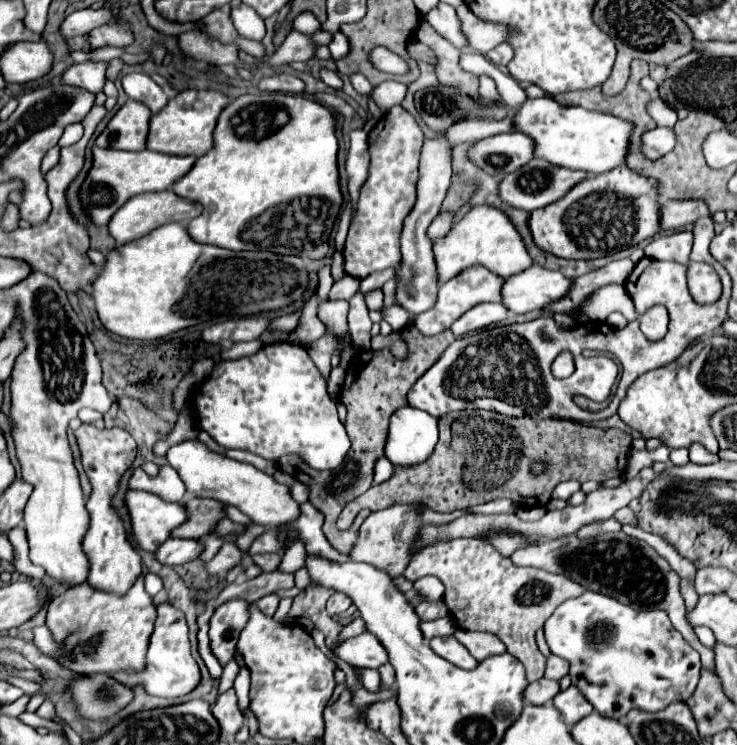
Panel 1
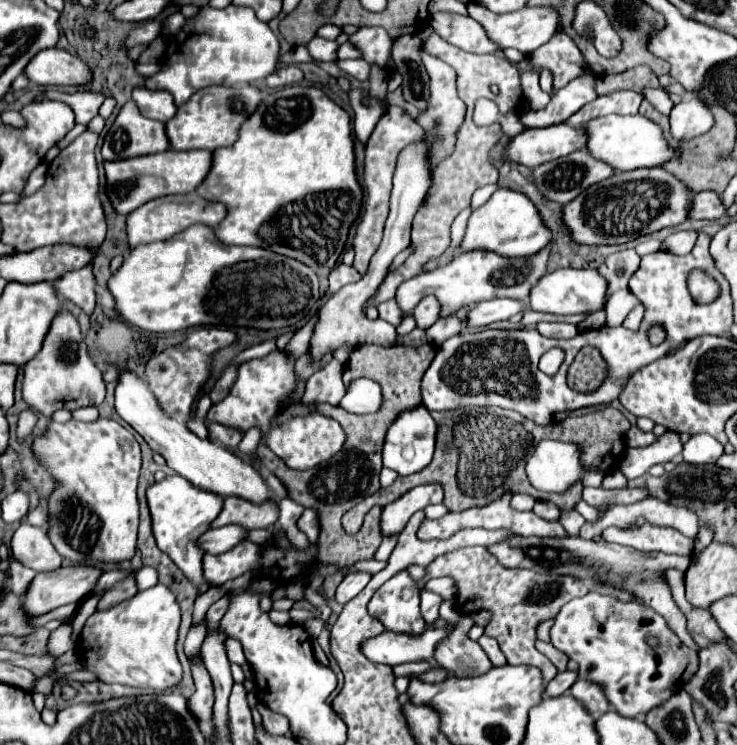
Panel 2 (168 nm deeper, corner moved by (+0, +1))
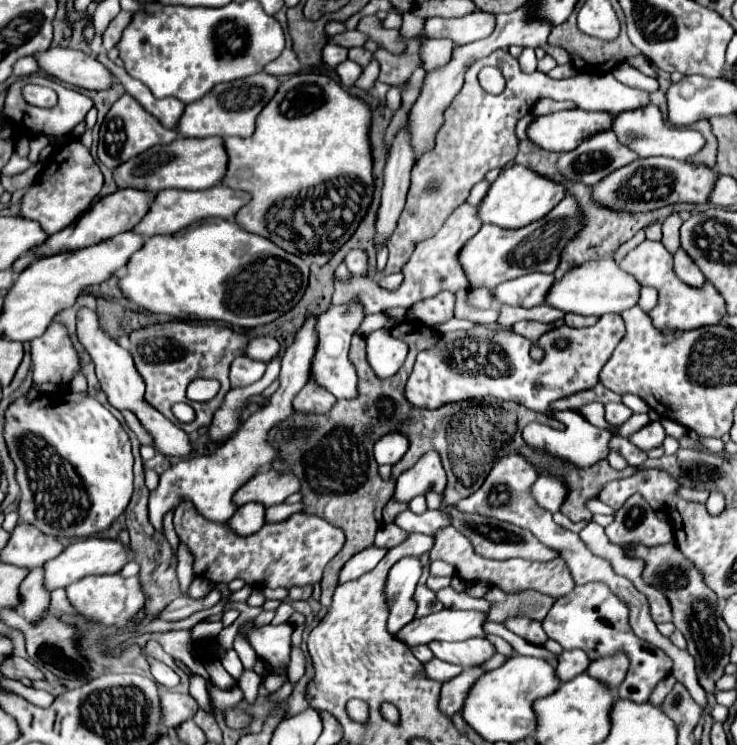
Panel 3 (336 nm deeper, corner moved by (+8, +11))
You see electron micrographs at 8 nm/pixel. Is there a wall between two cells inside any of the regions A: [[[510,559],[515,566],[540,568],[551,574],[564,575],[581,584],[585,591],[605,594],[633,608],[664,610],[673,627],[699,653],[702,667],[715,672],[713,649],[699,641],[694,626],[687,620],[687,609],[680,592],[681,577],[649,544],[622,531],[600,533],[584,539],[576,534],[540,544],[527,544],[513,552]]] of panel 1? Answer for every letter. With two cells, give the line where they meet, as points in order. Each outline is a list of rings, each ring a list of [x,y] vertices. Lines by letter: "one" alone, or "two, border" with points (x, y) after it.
A: one

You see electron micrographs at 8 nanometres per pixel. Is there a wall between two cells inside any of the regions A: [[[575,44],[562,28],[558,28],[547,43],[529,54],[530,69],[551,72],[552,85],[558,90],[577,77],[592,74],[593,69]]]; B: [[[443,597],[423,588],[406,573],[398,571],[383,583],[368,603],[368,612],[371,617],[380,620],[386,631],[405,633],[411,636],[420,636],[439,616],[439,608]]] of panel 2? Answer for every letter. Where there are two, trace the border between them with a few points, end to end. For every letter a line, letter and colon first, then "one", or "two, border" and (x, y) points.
A: one
B: two, border (421, 587), (419, 590), (419, 612), (429, 624)

